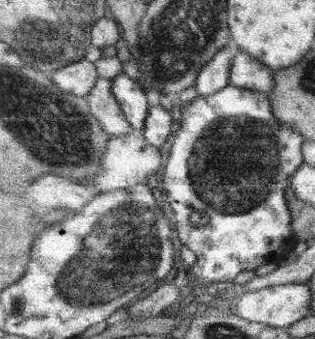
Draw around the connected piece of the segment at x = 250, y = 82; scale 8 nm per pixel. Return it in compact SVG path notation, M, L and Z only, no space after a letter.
M239 51L231 62L229 79L235 87L249 88L265 94L275 90L274 70L251 57L249 52Z

